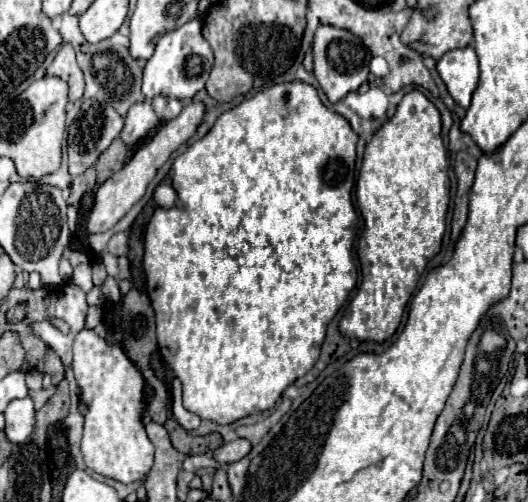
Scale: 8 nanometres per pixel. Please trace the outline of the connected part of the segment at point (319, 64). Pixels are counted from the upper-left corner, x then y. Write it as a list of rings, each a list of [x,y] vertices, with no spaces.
[[[320,25],[314,37],[314,77],[318,79],[322,91],[330,103],[344,99],[350,91],[356,91],[370,73],[370,51],[364,47],[362,39],[350,31],[336,29],[330,25]]]

